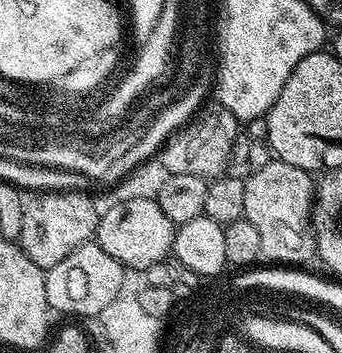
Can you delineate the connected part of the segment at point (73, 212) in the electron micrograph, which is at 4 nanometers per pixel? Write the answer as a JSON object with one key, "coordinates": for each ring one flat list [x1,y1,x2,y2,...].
{"coordinates":[[40,191,23,198,24,218,20,225,17,242,22,252,43,269,60,265,72,249,87,242,97,232,99,210,86,203,85,191]]}

